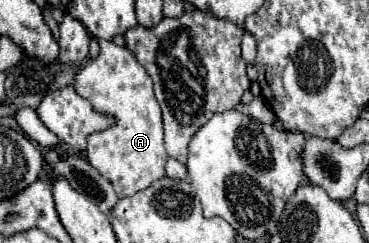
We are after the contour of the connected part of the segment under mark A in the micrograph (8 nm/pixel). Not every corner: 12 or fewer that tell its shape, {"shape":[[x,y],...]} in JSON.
{"shape":[[97,38],[73,80],[113,118],[89,164],[123,198],[165,176],[161,108],[125,46]]}

